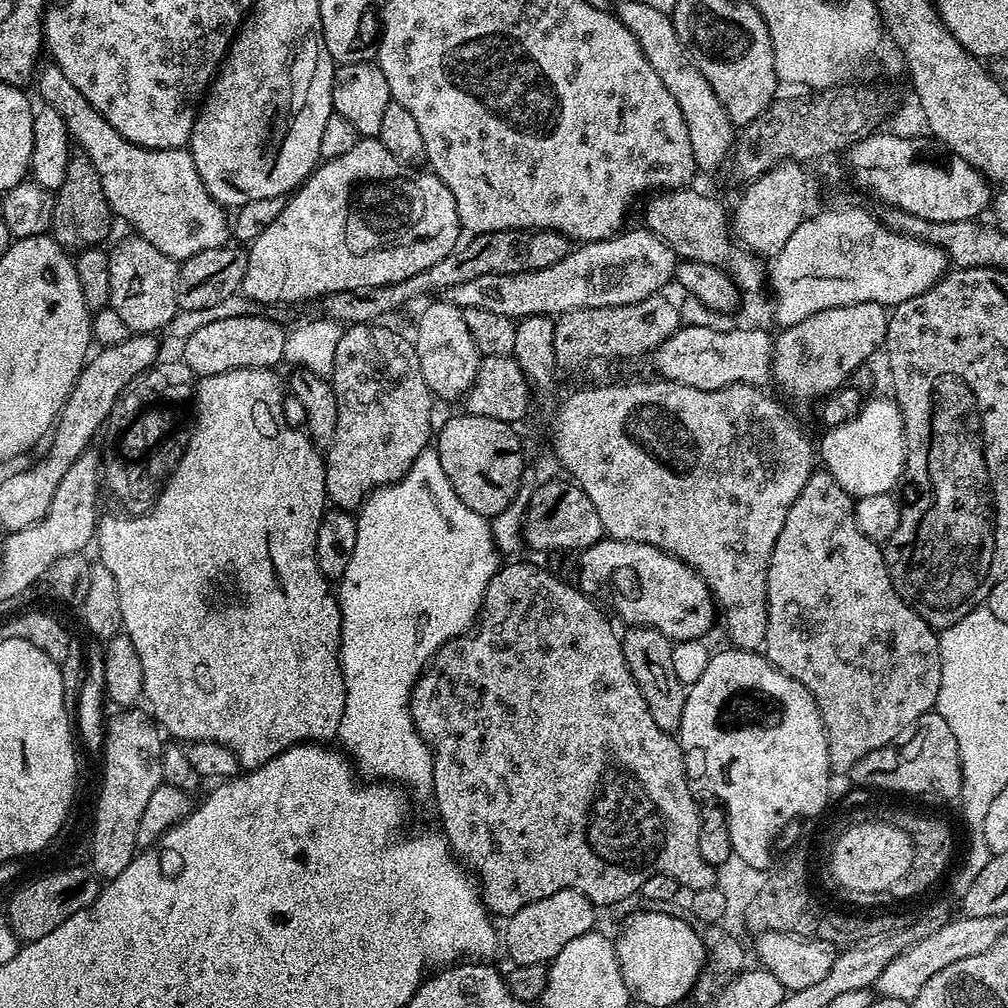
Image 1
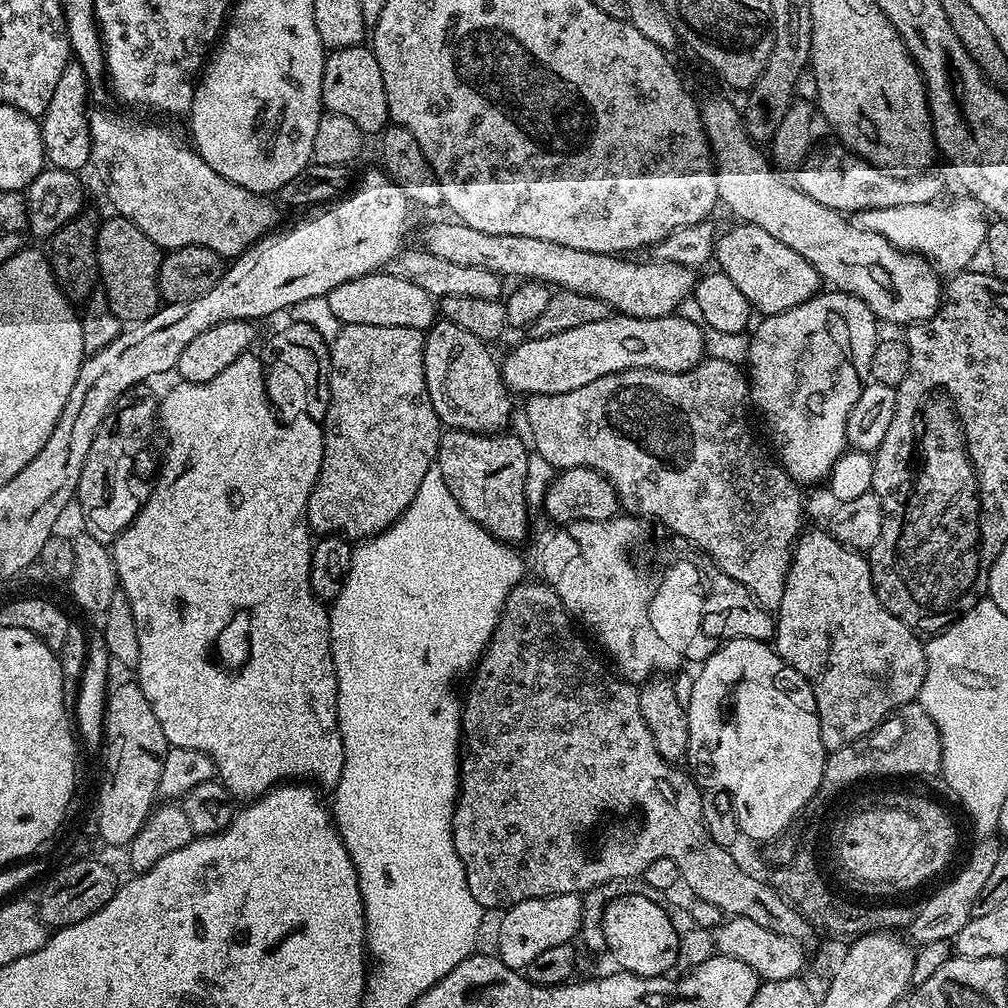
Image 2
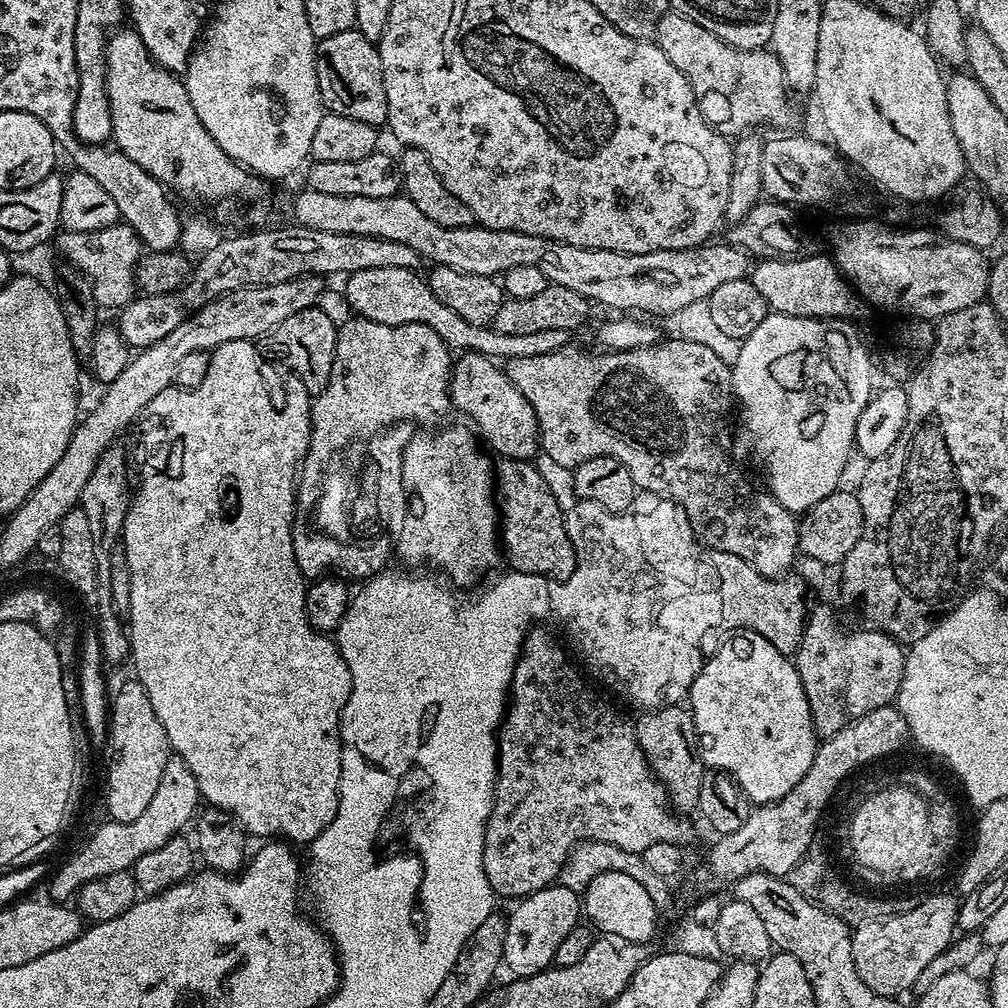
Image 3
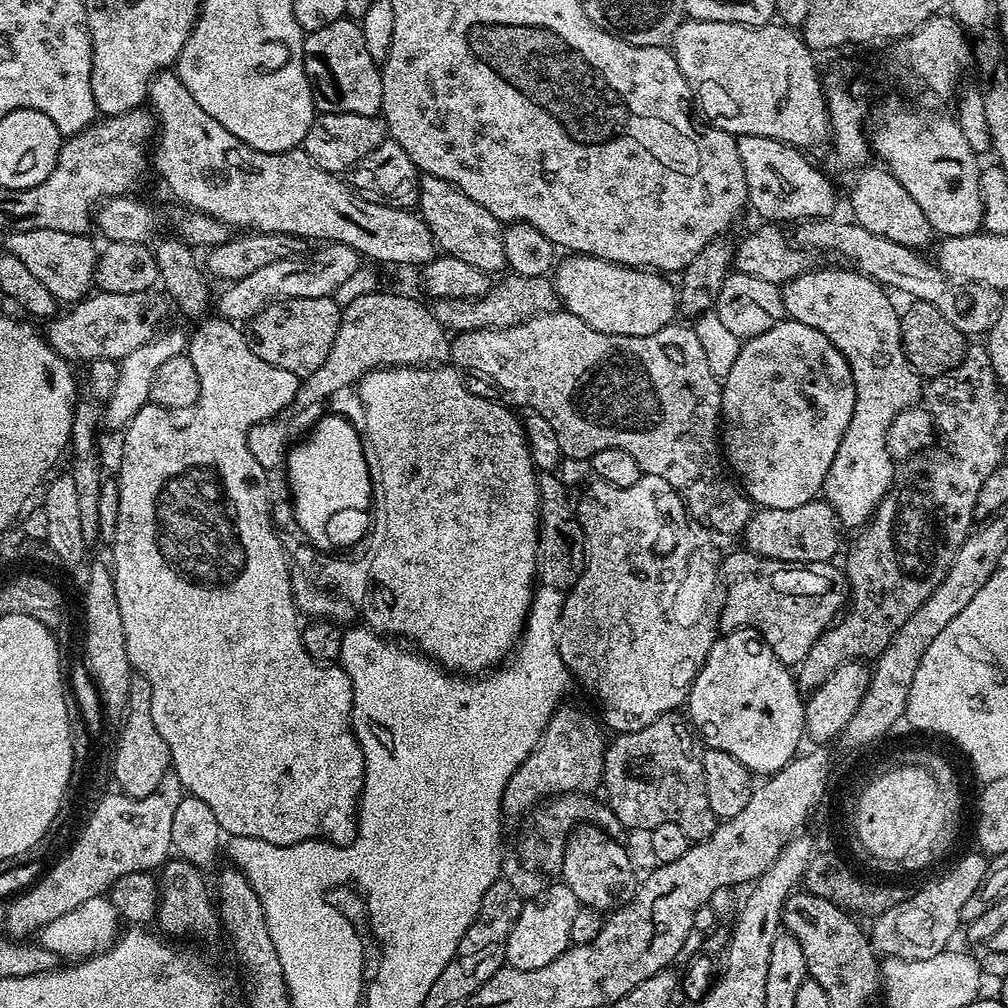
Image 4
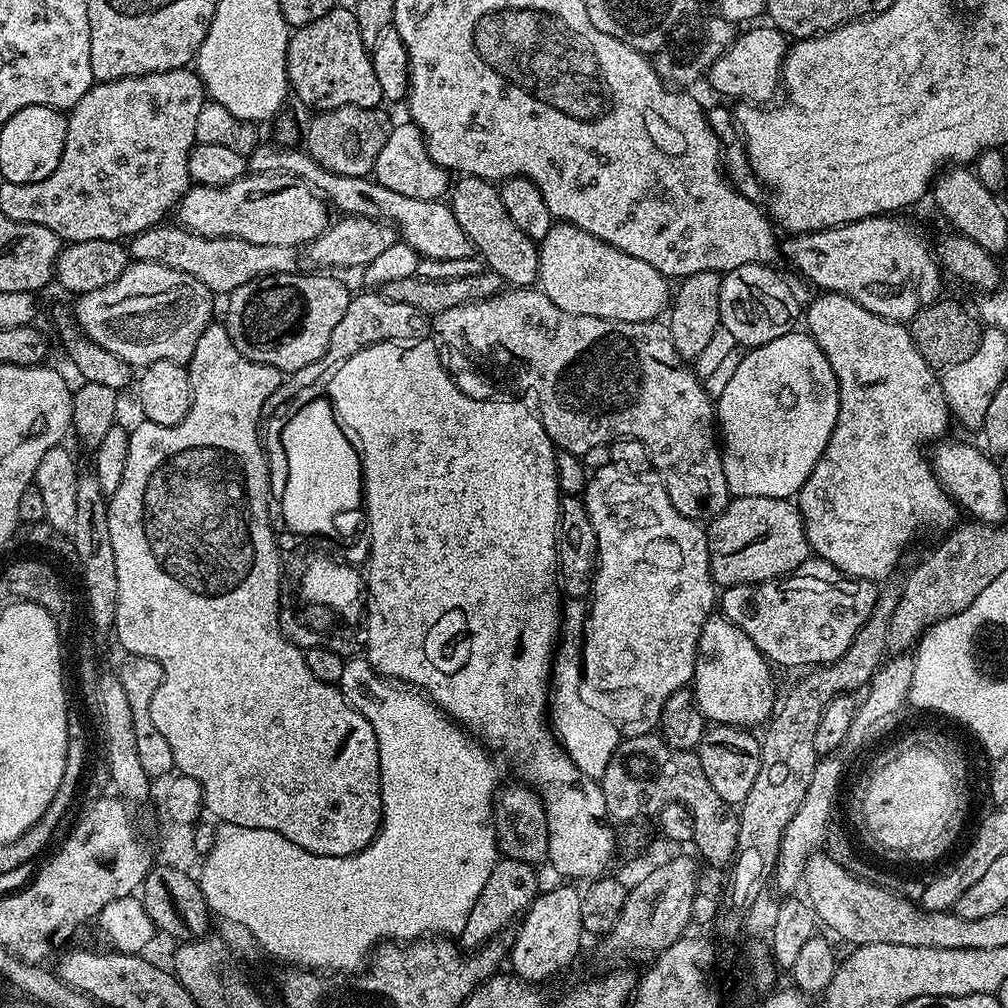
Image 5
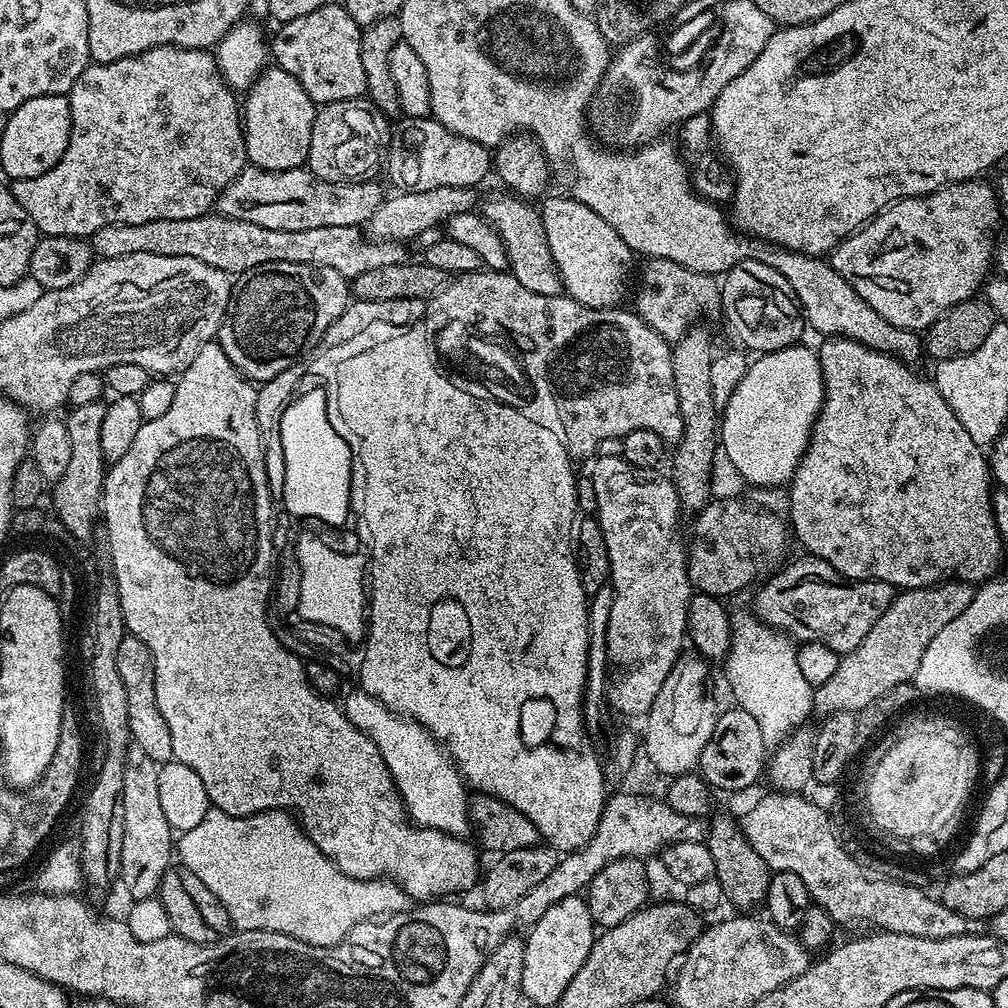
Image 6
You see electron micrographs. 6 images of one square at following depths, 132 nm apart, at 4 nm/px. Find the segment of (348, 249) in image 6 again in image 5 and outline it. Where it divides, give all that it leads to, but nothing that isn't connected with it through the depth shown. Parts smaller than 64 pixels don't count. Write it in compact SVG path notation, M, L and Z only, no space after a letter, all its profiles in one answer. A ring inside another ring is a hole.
M157 226L147 228L127 241L128 255L133 261L158 262L170 266L174 270L182 270L198 282L205 284L214 294L227 294L246 282L256 280L260 276L277 276L280 272L295 272L298 268L297 249L290 246L258 246L254 242L246 242L242 238L206 238L194 234L190 230L179 226Z

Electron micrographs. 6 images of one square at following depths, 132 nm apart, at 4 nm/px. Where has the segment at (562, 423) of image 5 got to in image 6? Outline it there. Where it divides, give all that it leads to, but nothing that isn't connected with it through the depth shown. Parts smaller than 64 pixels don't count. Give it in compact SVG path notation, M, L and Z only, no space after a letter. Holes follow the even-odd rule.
M491 270L462 272L451 283L452 300L456 300L456 296L460 296L460 300L464 300L464 304L468 304L468 308L472 308L472 316L480 316L480 320L488 320L488 328L496 328L496 332L500 332L500 336L504 336L504 340L508 340L508 344L516 344L516 348L524 348L524 356L528 356L528 364L532 364L532 368L548 368L550 414L554 421L554 430L569 456L579 458L579 456L589 455L588 457L591 457L597 451L601 440L604 438L623 438L626 434L630 434L630 430L654 430L654 434L658 434L658 438L662 438L665 445L668 446L675 445L676 441L682 438L684 423L682 422L682 410L678 406L678 394L674 390L672 349L669 341L660 337L650 326L646 326L635 311L628 309L627 312L624 306L591 308L573 300L567 294L553 294L550 296L534 294L534 290L526 290L526 286L522 286L522 282L518 282L518 278L514 278L512 273L507 270L502 272L493 272Z

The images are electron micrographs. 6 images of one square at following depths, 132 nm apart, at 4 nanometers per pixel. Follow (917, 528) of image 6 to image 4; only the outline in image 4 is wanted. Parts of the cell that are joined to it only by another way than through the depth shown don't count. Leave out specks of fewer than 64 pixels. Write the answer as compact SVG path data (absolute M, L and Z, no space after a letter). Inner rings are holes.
M813 267L783 285L780 297L784 303L787 319L797 320L830 338L830 342L846 358L854 378L854 414L842 442L838 442L838 454L830 462L830 470L824 479L823 499L834 510L845 529L863 529L871 520L882 498L888 493L894 479L894 461L888 452L890 422L900 412L913 407L922 396L922 378L908 365L900 333L900 312L892 305L887 291L876 281L860 272L844 268Z

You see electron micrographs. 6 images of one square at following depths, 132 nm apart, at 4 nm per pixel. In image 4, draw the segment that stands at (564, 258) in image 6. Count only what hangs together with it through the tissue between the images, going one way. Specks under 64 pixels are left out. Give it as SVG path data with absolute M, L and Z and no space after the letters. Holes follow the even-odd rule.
M571 253L557 263L552 281L565 311L604 334L646 337L675 321L678 290L665 275L654 270L626 268L608 260Z

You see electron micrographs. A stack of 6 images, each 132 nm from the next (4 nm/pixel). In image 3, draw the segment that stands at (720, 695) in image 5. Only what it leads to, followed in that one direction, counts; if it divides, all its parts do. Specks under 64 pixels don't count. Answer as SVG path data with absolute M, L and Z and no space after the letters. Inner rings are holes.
M751 630L737 631L709 660L707 657L692 683L691 700L690 711L696 723L701 760L709 769L727 772L753 805L773 804L782 799L802 782L806 770L810 770L818 737L806 702L806 690L802 690L795 663L774 650L762 634Z

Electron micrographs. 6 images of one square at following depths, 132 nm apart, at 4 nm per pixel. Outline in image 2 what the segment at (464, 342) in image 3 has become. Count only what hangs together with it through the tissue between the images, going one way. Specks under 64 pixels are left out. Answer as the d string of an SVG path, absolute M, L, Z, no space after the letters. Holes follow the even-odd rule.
M386 270L344 282L328 292L326 298L330 310L343 325L402 326L426 332L438 318L435 297L426 294L426 290L414 282L398 278Z

